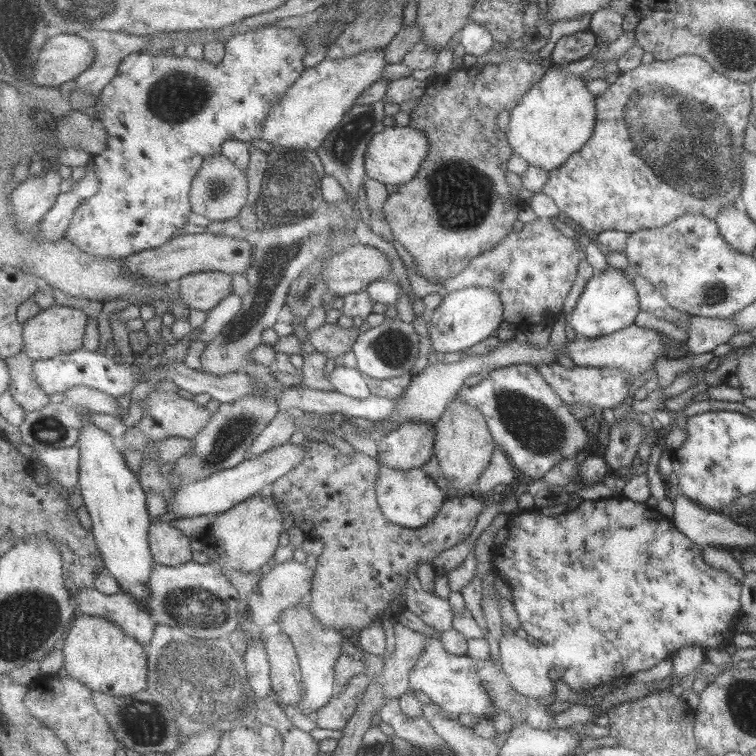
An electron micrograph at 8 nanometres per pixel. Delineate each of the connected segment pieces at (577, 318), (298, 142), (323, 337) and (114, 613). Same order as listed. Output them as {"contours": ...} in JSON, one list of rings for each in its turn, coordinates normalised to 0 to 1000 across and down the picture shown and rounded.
{"contours":[[[[803,352],[803,354],[796,358],[784,360],[779,370],[776,370],[754,419],[750,419],[750,426],[763,442],[762,444],[787,447],[788,444],[808,442],[815,437],[835,430],[845,410],[843,385],[836,374],[828,369],[828,365],[821,360],[821,357]]],[[[493,65],[452,78],[431,74],[419,87],[405,90],[399,102],[356,149],[348,185],[356,188],[360,197],[364,193],[403,200],[423,197],[474,136],[476,127],[508,103],[507,95],[515,83],[511,65]]],[[[430,427],[425,434],[415,435],[406,448],[417,458],[421,466],[435,474],[452,471],[466,464],[467,456],[476,444],[474,434],[451,434],[448,429]]],[[[128,778],[104,780],[99,788],[103,812],[118,813],[147,820],[160,828],[171,841],[181,844],[194,857],[208,831],[198,808],[187,803],[173,786],[152,786],[144,788]]]]}

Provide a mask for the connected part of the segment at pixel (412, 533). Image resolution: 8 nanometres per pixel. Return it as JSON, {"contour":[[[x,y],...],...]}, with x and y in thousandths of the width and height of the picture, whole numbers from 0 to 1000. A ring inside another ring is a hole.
{"contour":[[[403,583],[407,587],[405,608],[366,635],[357,647],[365,661],[385,675],[390,685],[389,694],[405,706],[406,713],[425,712],[430,720],[426,731],[419,735],[418,761],[410,787],[409,802],[414,815],[422,817],[430,831],[451,835],[460,831],[476,836],[507,813],[525,783],[537,791],[540,762],[550,759],[554,743],[571,746],[570,742],[581,730],[620,709],[642,668],[631,653],[599,655],[565,694],[553,700],[526,694],[517,690],[503,671],[497,649],[503,627],[499,604],[492,606],[478,598],[454,602],[429,583]]]}

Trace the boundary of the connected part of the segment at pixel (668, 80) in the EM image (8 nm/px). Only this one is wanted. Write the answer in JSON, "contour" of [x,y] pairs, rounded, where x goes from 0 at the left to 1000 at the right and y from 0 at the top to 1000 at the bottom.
{"contour":[[[898,73],[885,77],[884,81],[864,79],[856,85],[848,85],[829,95],[817,95],[815,107],[806,111],[799,122],[787,127],[787,168],[783,180],[763,198],[750,213],[745,214],[737,225],[729,225],[724,242],[716,249],[716,255],[726,258],[733,265],[738,279],[755,288],[767,300],[767,308],[776,313],[788,313],[799,304],[817,304],[835,308],[840,304],[869,302],[885,296],[897,286],[907,280],[929,283],[938,291],[946,291],[955,275],[970,270],[975,259],[979,259],[981,249],[980,238],[980,202],[983,202],[983,177],[991,165],[988,155],[993,144],[992,114],[975,108],[951,98],[933,82],[930,77],[911,73]]]}

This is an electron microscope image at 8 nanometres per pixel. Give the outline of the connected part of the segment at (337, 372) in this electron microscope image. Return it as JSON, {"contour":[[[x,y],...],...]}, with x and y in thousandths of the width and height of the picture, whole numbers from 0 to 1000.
{"contour":[[[451,481],[433,488],[434,501],[443,508],[443,517],[472,528],[488,528],[491,513],[483,495],[472,483]]]}

